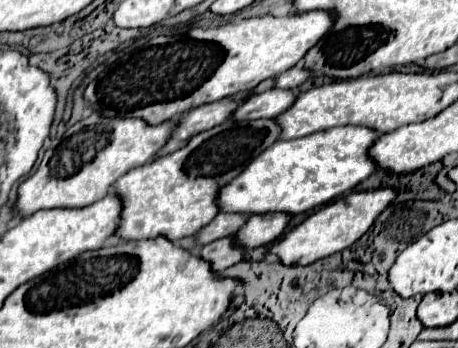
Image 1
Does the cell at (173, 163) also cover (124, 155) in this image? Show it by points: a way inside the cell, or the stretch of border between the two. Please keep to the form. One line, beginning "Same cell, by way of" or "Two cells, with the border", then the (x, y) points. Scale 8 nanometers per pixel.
Two cells, with the border (113, 191), (113, 185), (125, 173), (128, 173), (135, 167), (149, 163), (149, 161), (156, 157)

